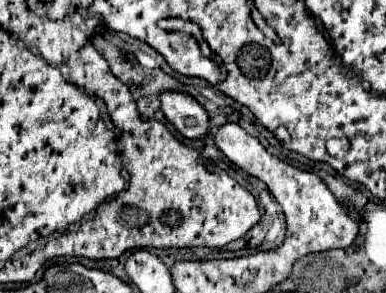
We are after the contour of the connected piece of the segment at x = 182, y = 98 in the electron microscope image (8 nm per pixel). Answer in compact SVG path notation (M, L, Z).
M166 91L160 95L162 111L166 119L188 139L202 139L210 129L210 117L206 109L186 93Z

